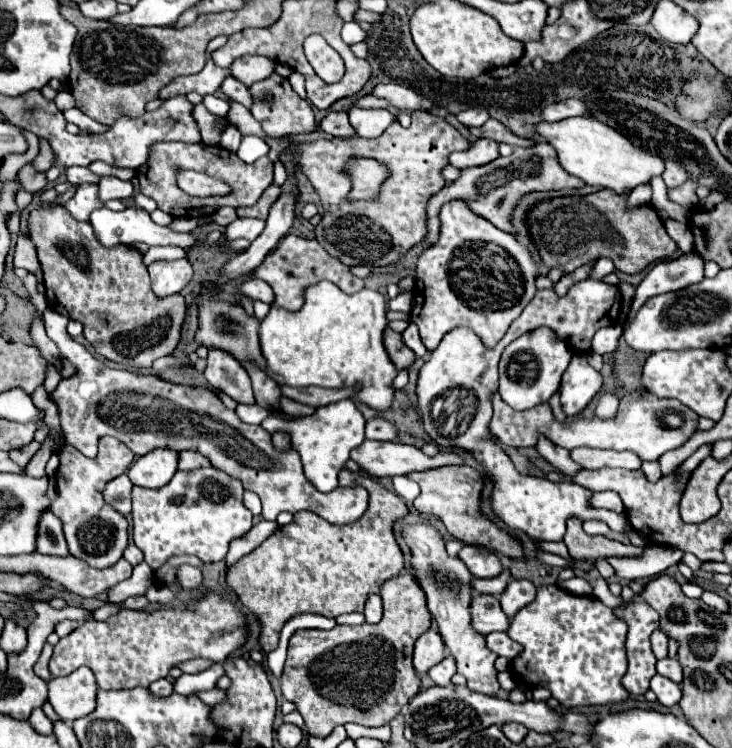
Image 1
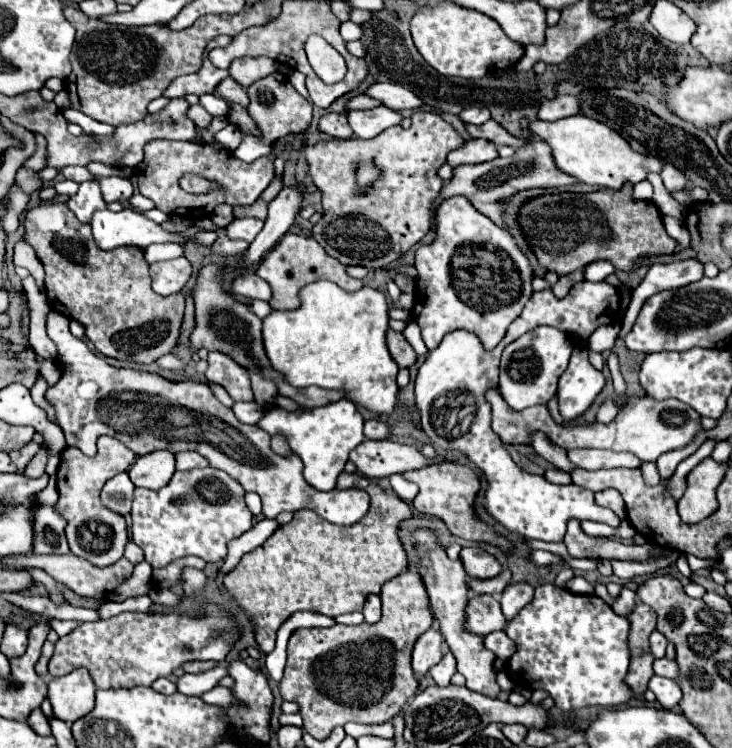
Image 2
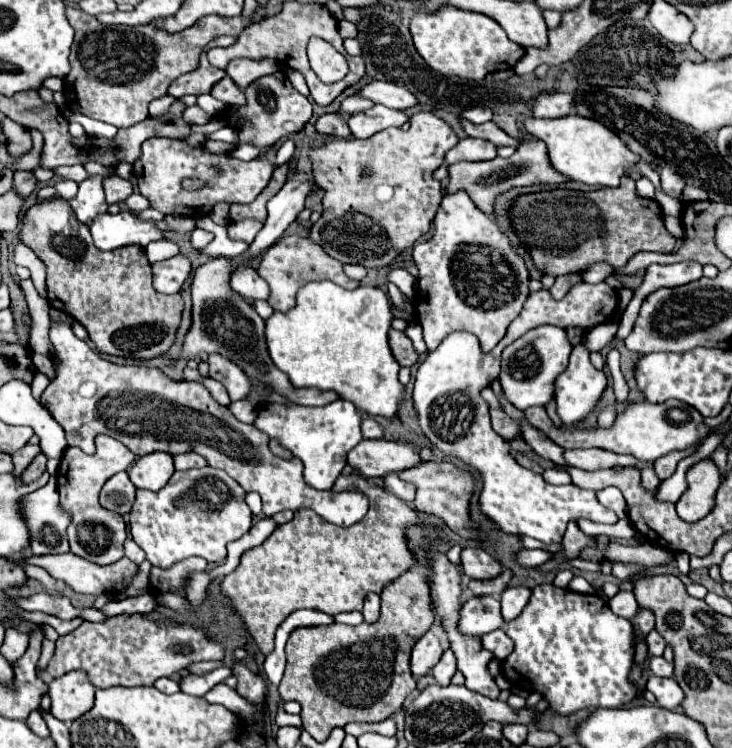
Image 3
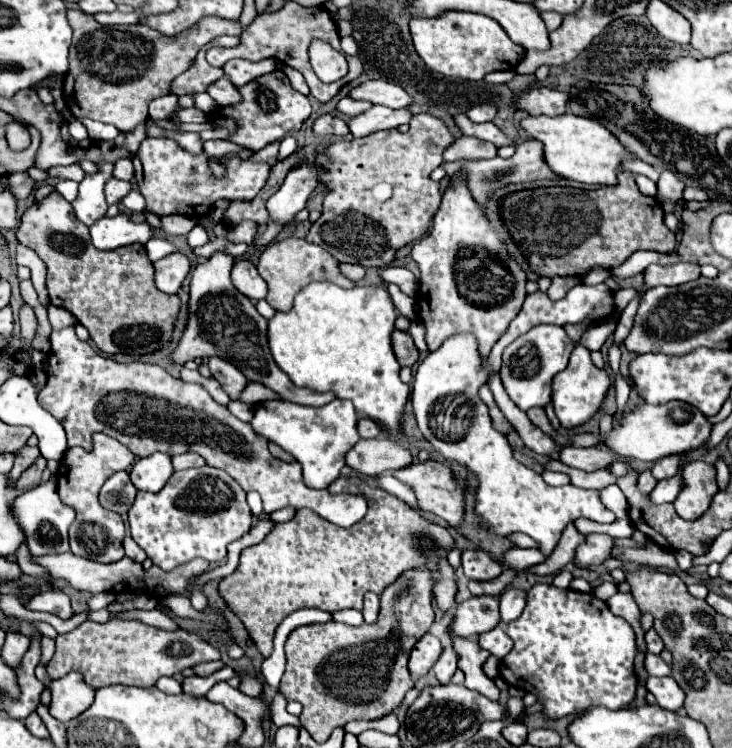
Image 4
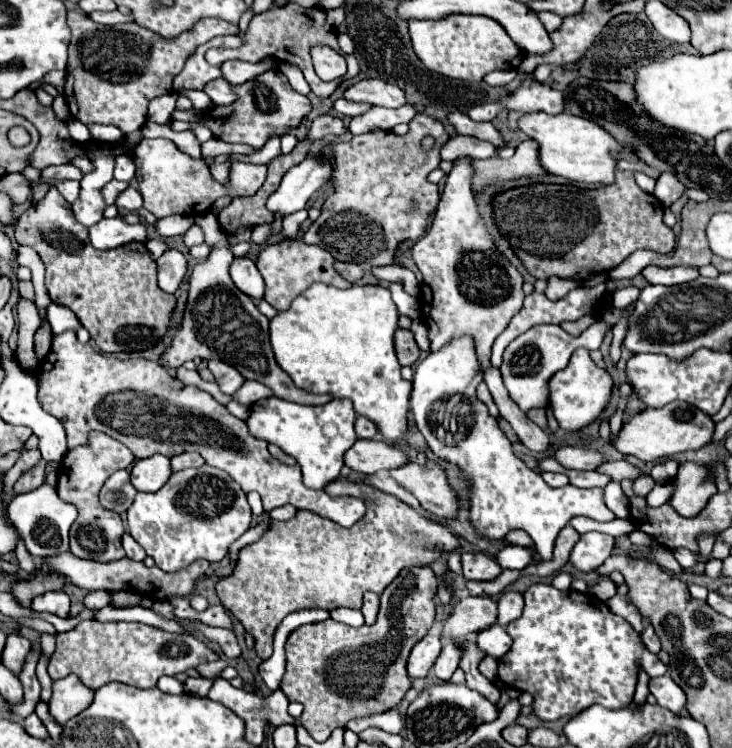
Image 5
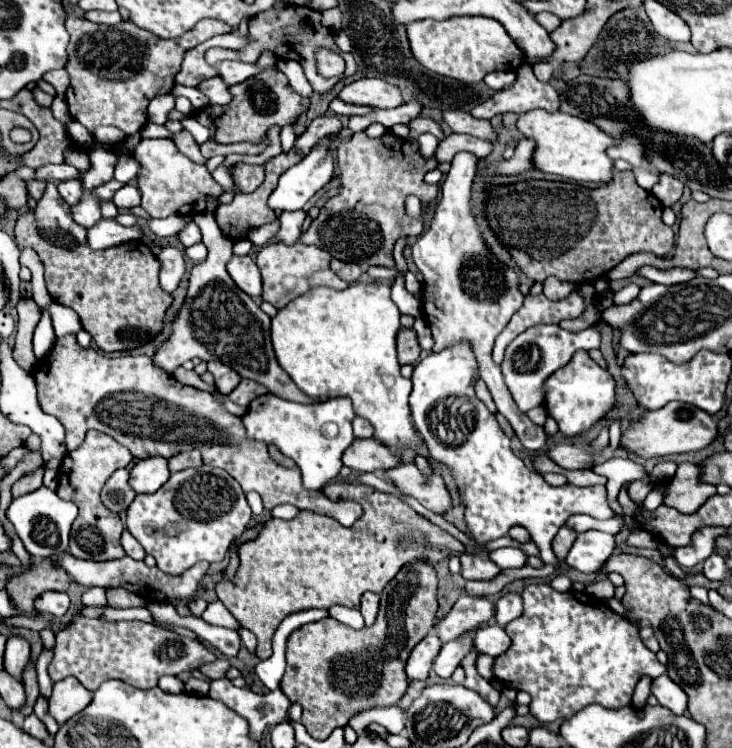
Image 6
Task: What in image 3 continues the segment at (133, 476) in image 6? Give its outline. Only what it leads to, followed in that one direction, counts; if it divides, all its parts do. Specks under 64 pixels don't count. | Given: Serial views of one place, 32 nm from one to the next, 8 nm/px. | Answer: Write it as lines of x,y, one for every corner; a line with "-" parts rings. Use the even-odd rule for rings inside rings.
154,452
154,454
142,456
134,462
128,474
136,488
160,490
166,486
166,482
174,474
172,456
166,452

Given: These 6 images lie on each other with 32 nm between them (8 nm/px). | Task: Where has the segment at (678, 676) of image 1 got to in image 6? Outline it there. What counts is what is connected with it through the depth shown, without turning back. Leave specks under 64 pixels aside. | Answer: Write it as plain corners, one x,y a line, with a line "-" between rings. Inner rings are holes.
548,584
526,586
522,592
522,600
524,600
522,616
512,620
504,628
512,644
504,654
494,658
492,674
502,686
528,692
532,698
530,714
540,722
570,718
570,714
576,714
578,710
590,704
622,708
630,704
634,686
642,676
656,678
666,672
666,666
662,666
656,660
656,654
642,644
638,636
638,626
634,626
624,616
612,612
606,602
576,590
560,594

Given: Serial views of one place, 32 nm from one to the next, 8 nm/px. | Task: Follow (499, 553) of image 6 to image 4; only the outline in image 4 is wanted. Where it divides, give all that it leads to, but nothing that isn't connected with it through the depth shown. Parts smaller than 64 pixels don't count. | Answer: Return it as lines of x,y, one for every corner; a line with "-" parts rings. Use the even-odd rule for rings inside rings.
518,546
506,550
502,556
502,566
514,568
514,570
526,570
538,562
544,562
544,558
538,550
524,550

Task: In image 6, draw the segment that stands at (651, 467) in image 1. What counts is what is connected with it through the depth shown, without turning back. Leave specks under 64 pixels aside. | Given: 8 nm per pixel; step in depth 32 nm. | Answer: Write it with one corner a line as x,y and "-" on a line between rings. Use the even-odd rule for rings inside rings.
636,480
636,482
632,482
630,484
630,490
628,490
628,496
630,496
630,500
636,504
640,504
640,502
644,502
644,498
646,498
646,494
652,490
652,480

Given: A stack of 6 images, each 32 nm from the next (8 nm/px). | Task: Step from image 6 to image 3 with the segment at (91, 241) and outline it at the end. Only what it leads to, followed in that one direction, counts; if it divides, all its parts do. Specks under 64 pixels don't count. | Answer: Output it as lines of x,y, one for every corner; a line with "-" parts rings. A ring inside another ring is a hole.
132,212
100,214
90,226
94,246
100,250
116,250
128,244
146,246
152,240
162,240
164,232
150,220
138,220

